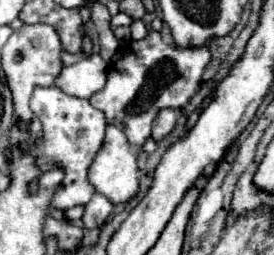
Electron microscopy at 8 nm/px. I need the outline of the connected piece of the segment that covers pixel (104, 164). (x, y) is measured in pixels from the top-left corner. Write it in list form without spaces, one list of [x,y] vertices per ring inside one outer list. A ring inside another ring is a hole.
[[[110,124],[106,128],[106,138],[104,144],[100,148],[100,152],[96,154],[90,170],[88,170],[88,182],[96,188],[98,194],[106,194],[106,198],[110,198],[110,202],[114,204],[126,204],[128,200],[132,200],[138,192],[138,178],[140,178],[140,170],[136,164],[136,154],[130,148],[124,132]]]

